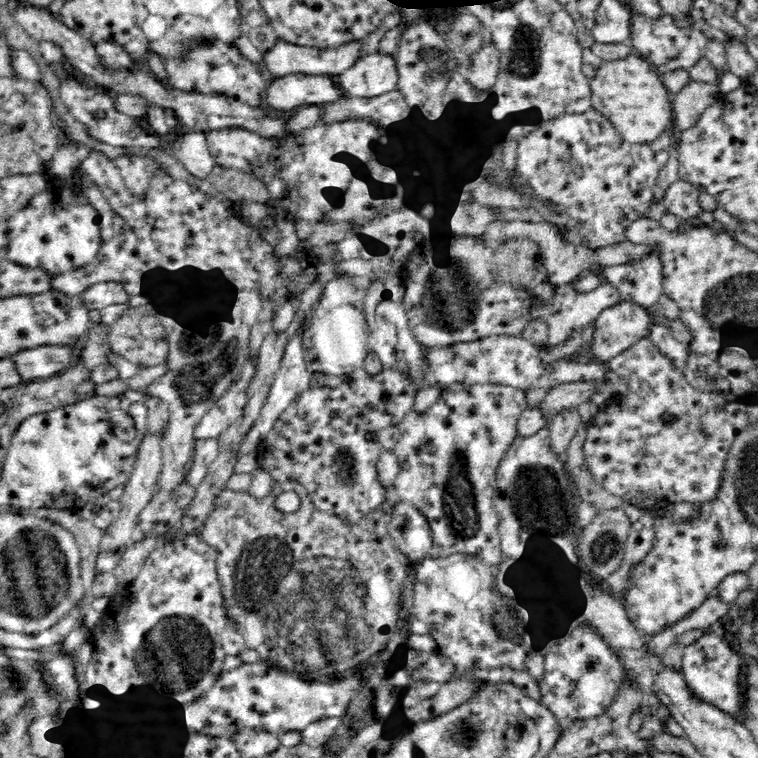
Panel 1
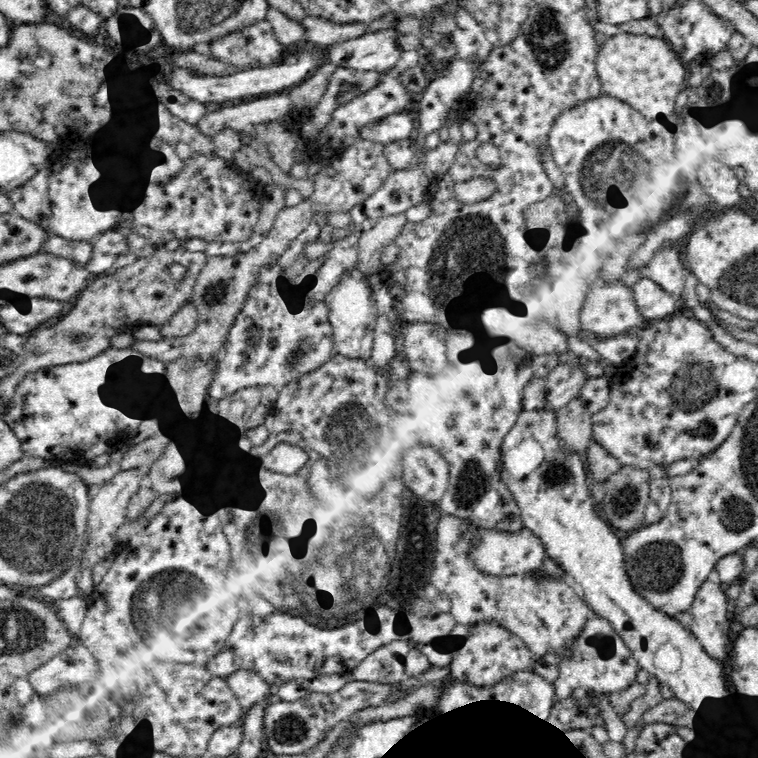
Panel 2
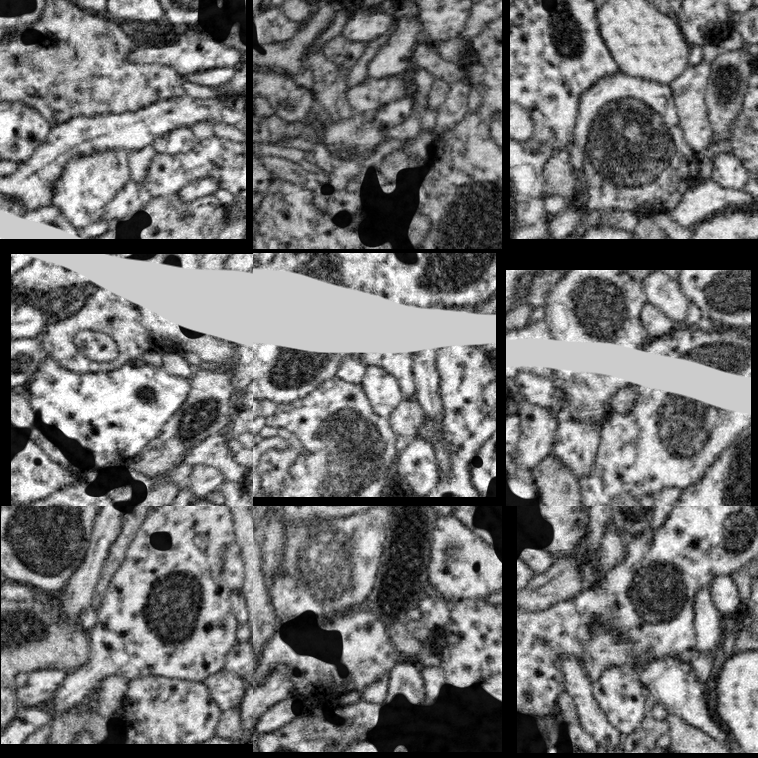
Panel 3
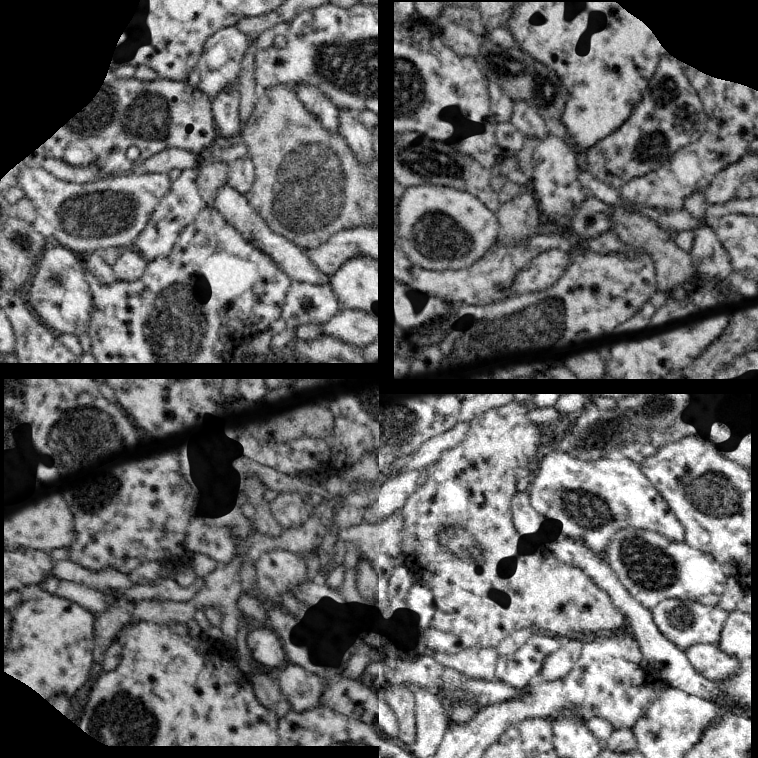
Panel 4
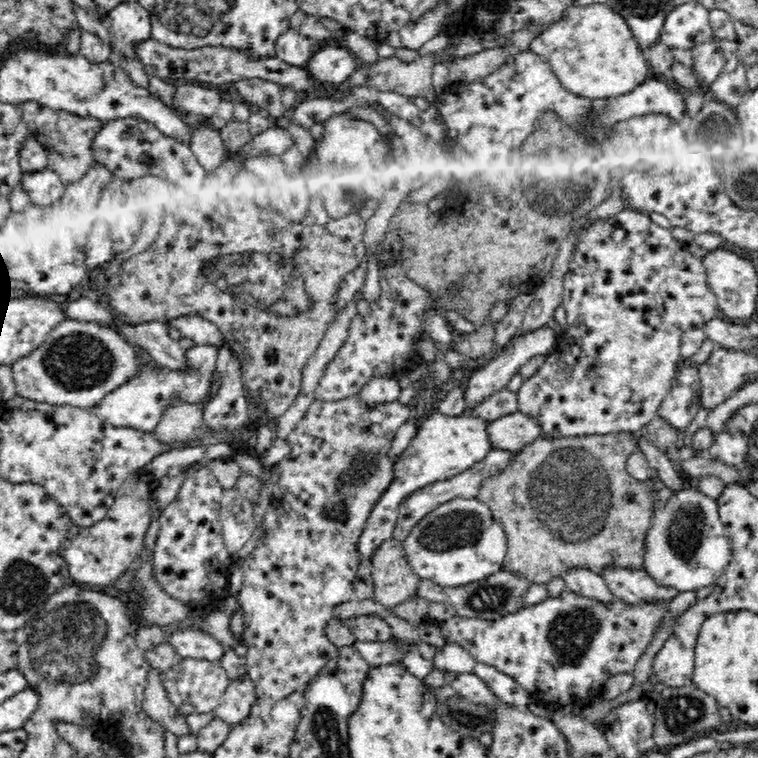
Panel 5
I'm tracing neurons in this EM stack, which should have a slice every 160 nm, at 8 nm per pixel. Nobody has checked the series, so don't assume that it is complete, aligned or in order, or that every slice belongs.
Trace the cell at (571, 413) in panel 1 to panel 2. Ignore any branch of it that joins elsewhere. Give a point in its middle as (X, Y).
(575, 422)

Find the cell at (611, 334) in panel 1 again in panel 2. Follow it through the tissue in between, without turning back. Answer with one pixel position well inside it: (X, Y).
(652, 301)

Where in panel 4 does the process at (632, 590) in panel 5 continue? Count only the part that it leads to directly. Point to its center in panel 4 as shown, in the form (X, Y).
(320, 106)

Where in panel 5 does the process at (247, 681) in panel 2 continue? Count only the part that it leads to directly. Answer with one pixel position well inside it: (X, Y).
(189, 644)

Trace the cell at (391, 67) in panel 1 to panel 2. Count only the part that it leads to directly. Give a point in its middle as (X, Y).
(377, 51)

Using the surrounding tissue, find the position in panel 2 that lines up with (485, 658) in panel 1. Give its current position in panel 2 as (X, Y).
(492, 621)

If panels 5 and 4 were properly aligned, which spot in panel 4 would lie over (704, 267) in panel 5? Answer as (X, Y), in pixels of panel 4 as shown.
(78, 320)

